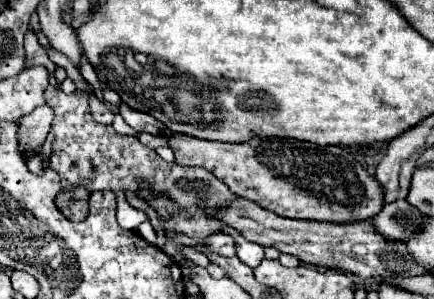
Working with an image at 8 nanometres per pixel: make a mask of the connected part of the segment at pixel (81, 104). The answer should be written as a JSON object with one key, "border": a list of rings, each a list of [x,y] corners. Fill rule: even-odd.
{"border":[[[48,86],[46,104],[54,110],[54,122],[50,126],[50,132],[54,134],[54,144],[48,168],[58,172],[62,184],[60,192],[84,186],[88,194],[96,190],[122,190],[124,194],[134,192],[142,198],[140,184],[146,182],[152,194],[162,192],[178,206],[178,212],[174,212],[168,220],[162,216],[158,218],[164,232],[174,230],[190,238],[208,238],[210,234],[222,232],[226,228],[222,220],[212,216],[212,210],[234,202],[238,196],[234,196],[232,190],[214,174],[198,166],[188,168],[176,162],[166,162],[156,154],[156,150],[144,146],[138,138],[118,134],[112,126],[102,126],[94,122],[88,110],[86,92],[74,92],[66,96],[60,88]]]}

